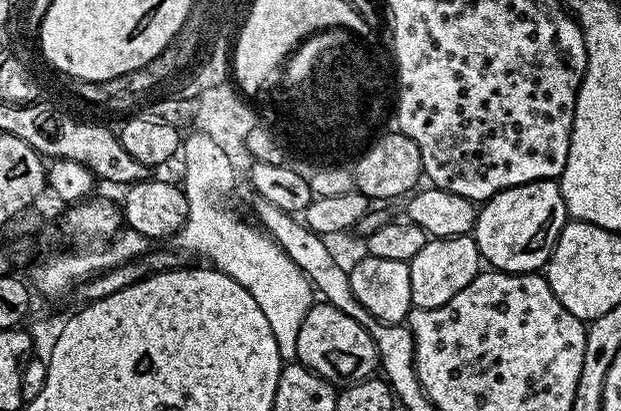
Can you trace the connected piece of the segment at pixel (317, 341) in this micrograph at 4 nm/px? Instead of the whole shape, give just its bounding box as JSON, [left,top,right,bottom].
[296,302,378,384]

